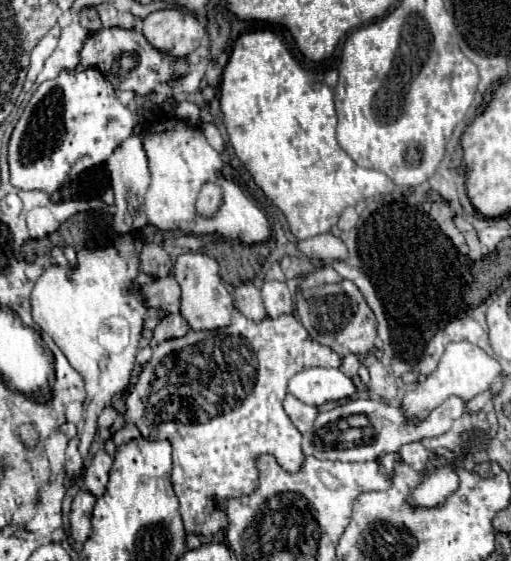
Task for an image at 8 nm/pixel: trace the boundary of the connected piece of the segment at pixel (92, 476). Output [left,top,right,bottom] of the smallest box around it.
[85,450,111,496]

